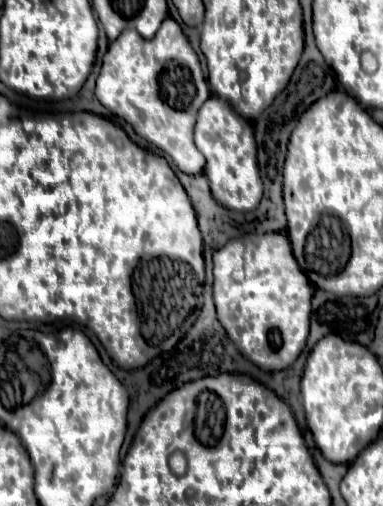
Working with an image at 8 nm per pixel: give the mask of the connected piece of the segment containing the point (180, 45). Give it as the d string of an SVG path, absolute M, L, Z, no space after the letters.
M171 16L163 20L153 40L125 30L109 44L97 76L95 96L111 114L131 122L139 136L171 156L179 170L187 174L199 174L203 170L205 156L193 142L193 124L197 108L209 98L209 86L189 38Z

